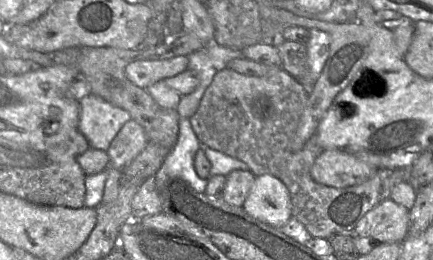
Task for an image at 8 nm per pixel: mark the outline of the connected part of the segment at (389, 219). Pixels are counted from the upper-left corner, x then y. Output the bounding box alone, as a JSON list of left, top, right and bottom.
[352,199,410,244]

